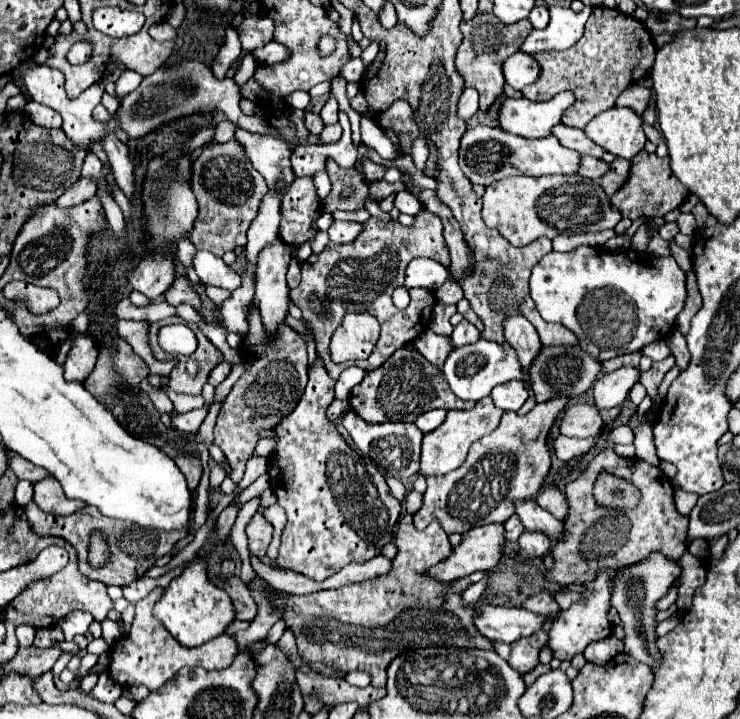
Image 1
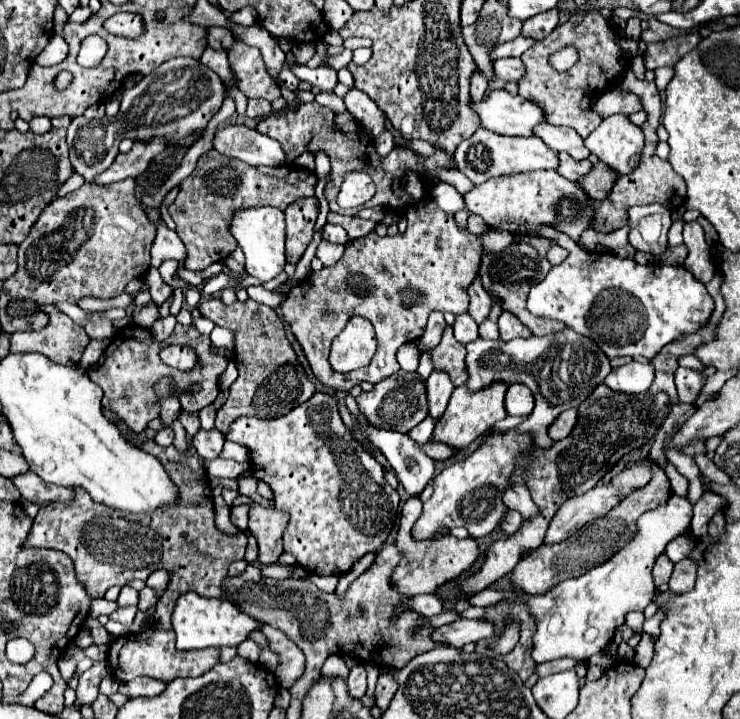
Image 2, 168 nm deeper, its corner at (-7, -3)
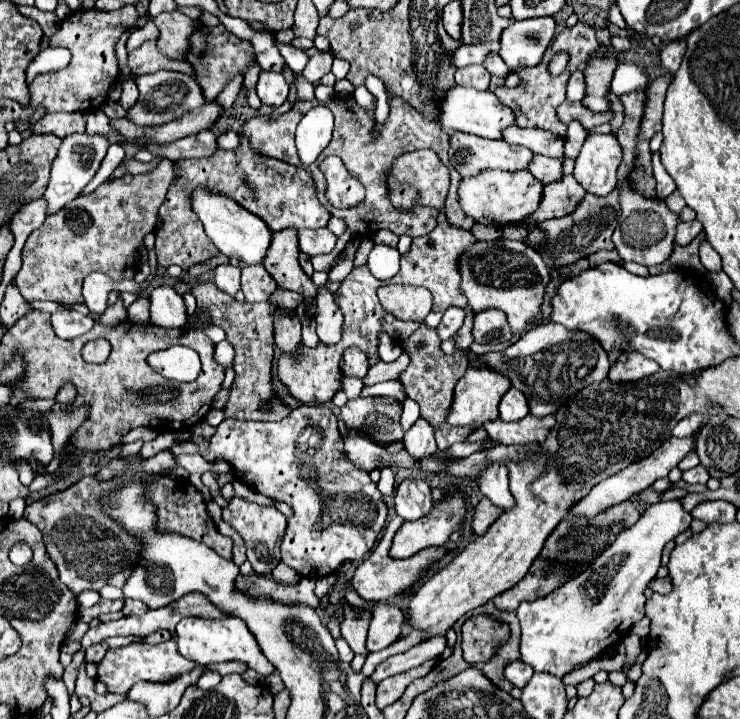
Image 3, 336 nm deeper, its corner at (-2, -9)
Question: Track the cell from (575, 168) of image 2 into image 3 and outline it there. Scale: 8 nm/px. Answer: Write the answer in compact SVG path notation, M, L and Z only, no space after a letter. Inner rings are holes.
M535 156L533 164L529 166L529 172L533 172L533 176L537 176L537 180L541 180L543 184L557 182L563 176L561 162L547 158L547 156Z

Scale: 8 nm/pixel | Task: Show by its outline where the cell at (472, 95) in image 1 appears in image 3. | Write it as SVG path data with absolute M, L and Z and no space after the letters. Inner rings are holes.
M475 64L475 66L467 66L467 68L459 68L455 72L455 82L459 86L465 86L465 88L475 88L475 90L487 90L489 88L489 72Z

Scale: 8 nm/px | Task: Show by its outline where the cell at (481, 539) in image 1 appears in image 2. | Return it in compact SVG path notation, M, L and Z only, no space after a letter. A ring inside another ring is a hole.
M408 498L402 514L400 514L400 528L398 528L398 536L394 540L394 546L398 546L398 550L402 552L402 558L398 562L398 566L392 570L390 576L390 584L394 586L394 590L398 590L398 594L402 596L418 596L418 594L432 594L436 588L440 588L442 584L454 580L456 576L460 576L464 570L468 570L474 560L478 558L478 544L474 538L466 538L466 540L458 540L452 534L440 539L422 540L416 542L410 536L410 528L412 522L420 516L422 512L422 502L420 498ZM448 546L448 548L446 548Z

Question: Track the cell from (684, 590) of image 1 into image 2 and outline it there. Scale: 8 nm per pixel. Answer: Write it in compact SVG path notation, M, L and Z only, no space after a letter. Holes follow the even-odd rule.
M684 558L684 560L676 562L674 572L668 580L670 590L676 592L676 594L682 594L682 592L692 590L694 582L696 582L696 564L690 558Z

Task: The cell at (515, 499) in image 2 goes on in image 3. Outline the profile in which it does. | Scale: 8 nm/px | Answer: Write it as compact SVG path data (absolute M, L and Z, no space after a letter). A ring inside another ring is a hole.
M489 466L479 474L479 490L499 508L509 510L515 506L515 498L509 490L509 478L507 478L507 468L501 466Z

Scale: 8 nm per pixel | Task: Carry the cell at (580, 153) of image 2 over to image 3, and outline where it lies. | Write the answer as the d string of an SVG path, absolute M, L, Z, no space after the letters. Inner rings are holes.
M507 128L505 142L509 144L521 144L525 148L531 148L533 154L543 154L549 158L557 158L557 160L565 160L565 140L561 140L561 136L547 132L547 130L533 130L533 128Z

